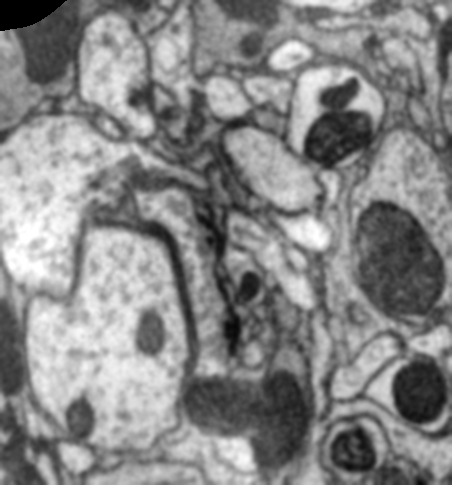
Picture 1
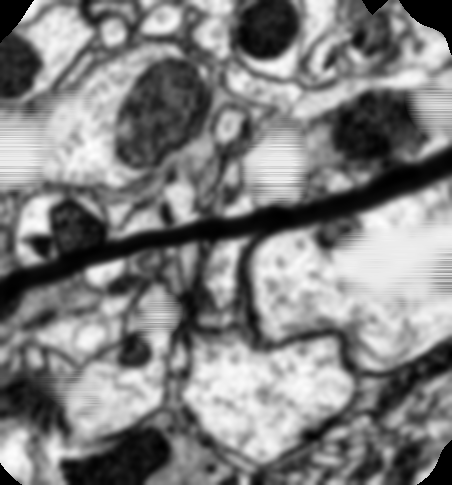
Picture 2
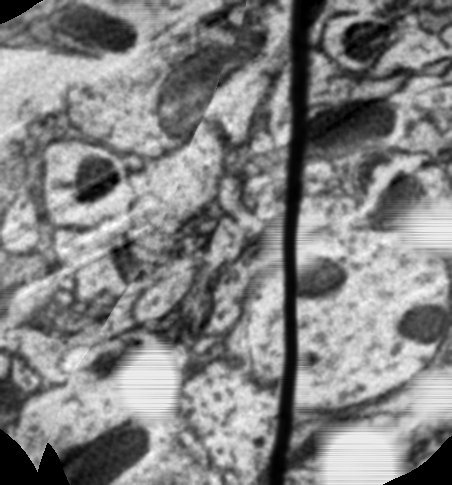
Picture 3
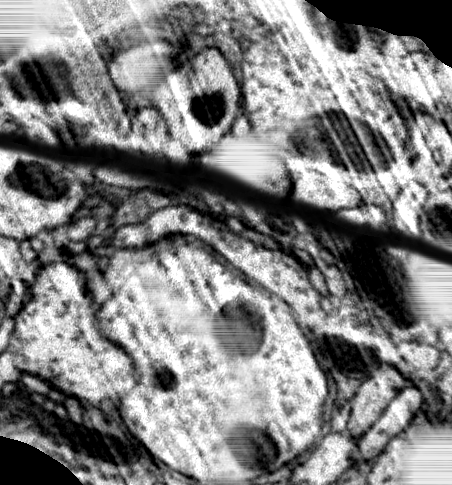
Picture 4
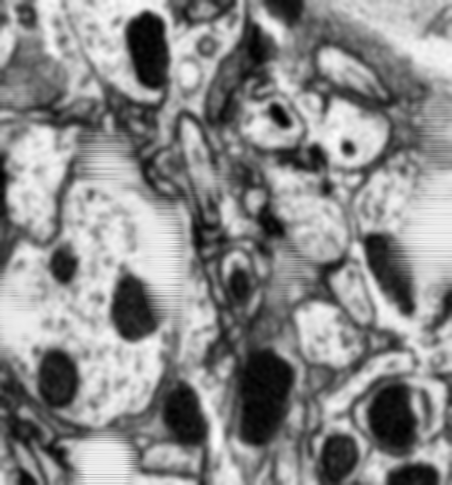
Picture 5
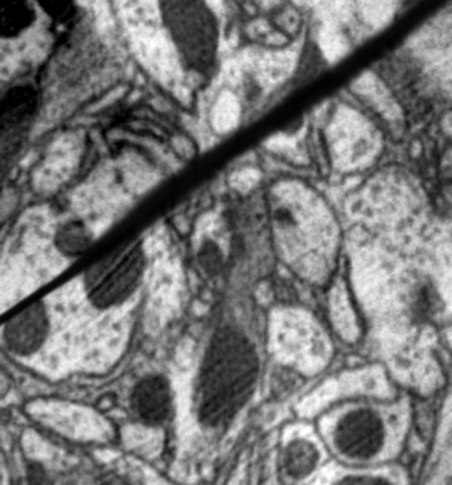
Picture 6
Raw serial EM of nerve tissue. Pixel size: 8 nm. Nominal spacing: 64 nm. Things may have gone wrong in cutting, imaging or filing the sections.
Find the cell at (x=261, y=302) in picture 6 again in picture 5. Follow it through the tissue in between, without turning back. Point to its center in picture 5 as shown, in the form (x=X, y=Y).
(x=296, y=293)

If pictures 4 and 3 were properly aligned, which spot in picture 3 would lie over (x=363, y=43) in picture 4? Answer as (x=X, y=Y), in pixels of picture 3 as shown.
(x=130, y=24)

